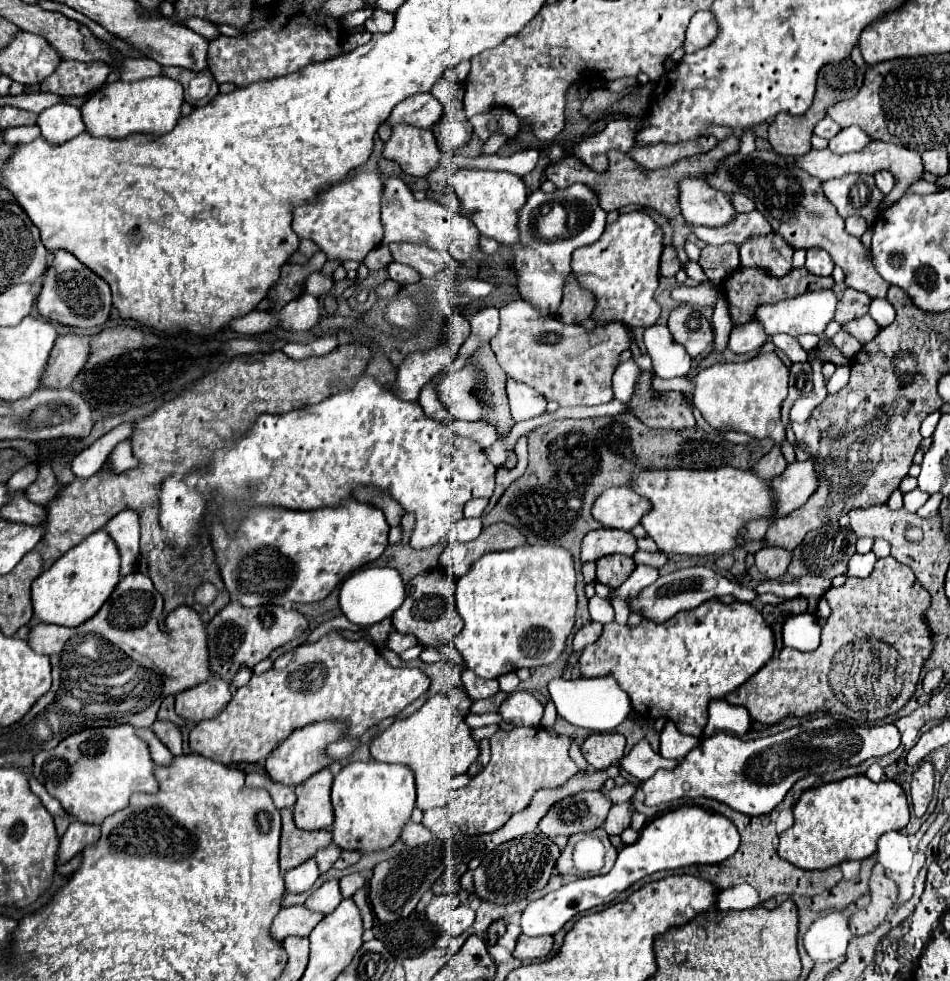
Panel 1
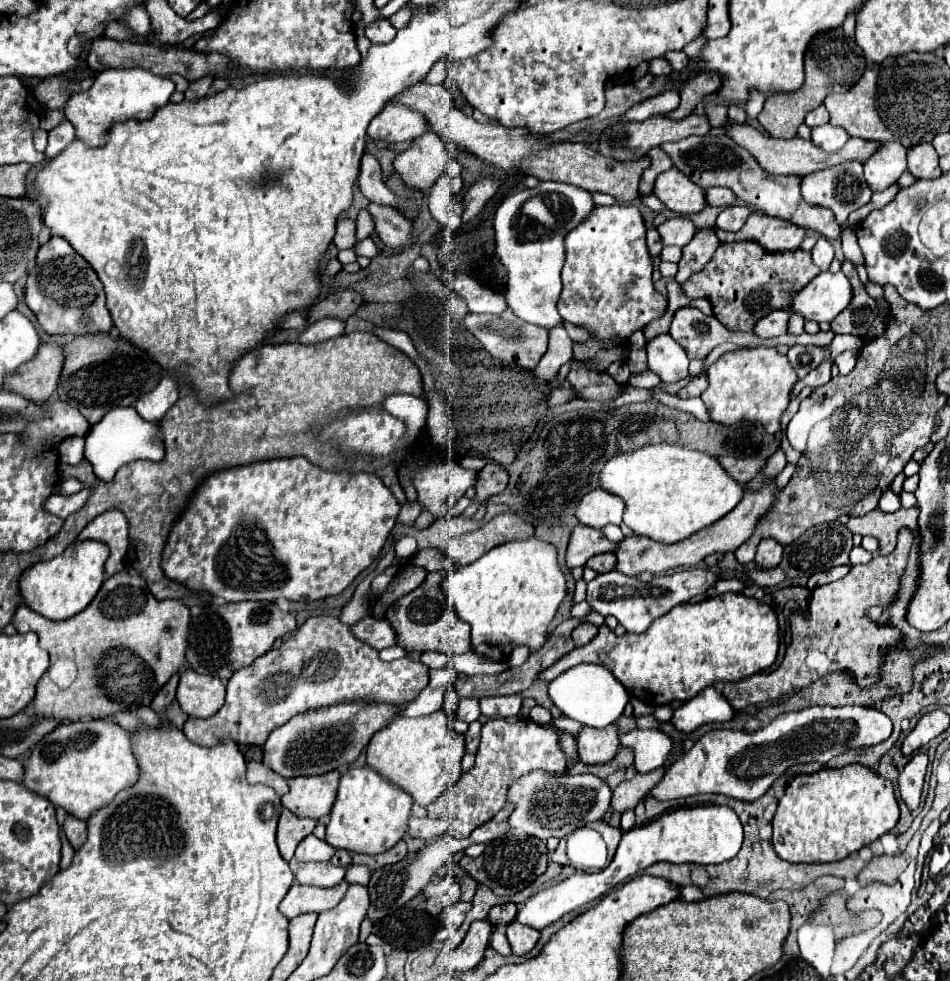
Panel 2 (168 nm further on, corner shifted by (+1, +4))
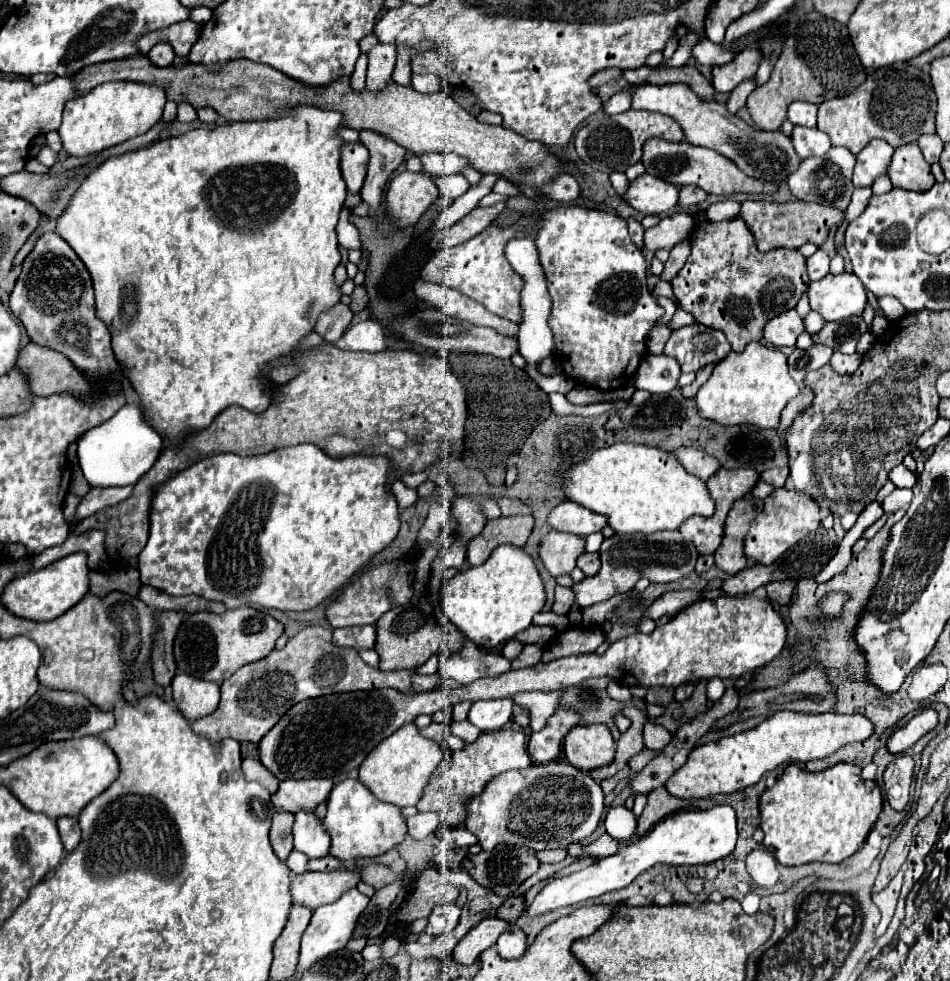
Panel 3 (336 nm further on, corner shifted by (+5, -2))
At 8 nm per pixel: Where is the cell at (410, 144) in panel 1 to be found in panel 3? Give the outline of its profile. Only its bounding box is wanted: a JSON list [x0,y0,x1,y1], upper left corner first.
[386,171,438,227]

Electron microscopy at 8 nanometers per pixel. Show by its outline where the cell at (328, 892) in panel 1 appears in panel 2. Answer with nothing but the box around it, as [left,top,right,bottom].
[296,863,346,889]

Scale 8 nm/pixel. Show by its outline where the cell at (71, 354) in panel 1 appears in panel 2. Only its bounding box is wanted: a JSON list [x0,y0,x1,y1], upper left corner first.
[6,343,64,403]

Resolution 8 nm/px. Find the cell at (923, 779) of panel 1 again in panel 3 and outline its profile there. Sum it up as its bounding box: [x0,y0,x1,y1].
[884,755,914,811]

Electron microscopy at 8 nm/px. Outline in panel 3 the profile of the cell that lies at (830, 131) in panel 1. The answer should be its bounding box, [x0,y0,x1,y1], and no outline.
[788,101,818,127]

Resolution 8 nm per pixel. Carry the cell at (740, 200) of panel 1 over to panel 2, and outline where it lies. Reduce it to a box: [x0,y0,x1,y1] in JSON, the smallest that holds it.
[706,187,738,207]

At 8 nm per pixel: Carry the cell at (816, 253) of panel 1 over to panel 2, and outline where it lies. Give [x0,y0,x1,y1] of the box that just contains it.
[812,237,834,271]

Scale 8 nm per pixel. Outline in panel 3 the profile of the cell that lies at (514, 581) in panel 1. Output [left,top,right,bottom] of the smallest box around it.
[440,545,546,651]

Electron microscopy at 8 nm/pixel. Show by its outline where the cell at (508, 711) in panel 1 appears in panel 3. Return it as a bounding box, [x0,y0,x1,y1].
[468,699,512,731]

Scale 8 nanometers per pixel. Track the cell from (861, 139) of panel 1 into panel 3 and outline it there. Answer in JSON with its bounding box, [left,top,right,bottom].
[792,127,832,159]

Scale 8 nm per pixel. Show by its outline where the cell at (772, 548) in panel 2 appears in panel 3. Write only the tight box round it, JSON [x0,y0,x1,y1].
[744,487,822,565]

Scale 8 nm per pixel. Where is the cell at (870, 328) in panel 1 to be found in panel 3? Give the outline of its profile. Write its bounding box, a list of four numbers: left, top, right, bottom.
[664,323,732,373]

